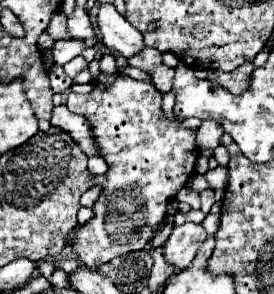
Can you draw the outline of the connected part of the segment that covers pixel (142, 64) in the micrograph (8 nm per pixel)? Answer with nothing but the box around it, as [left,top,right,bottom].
[129,47,163,71]

